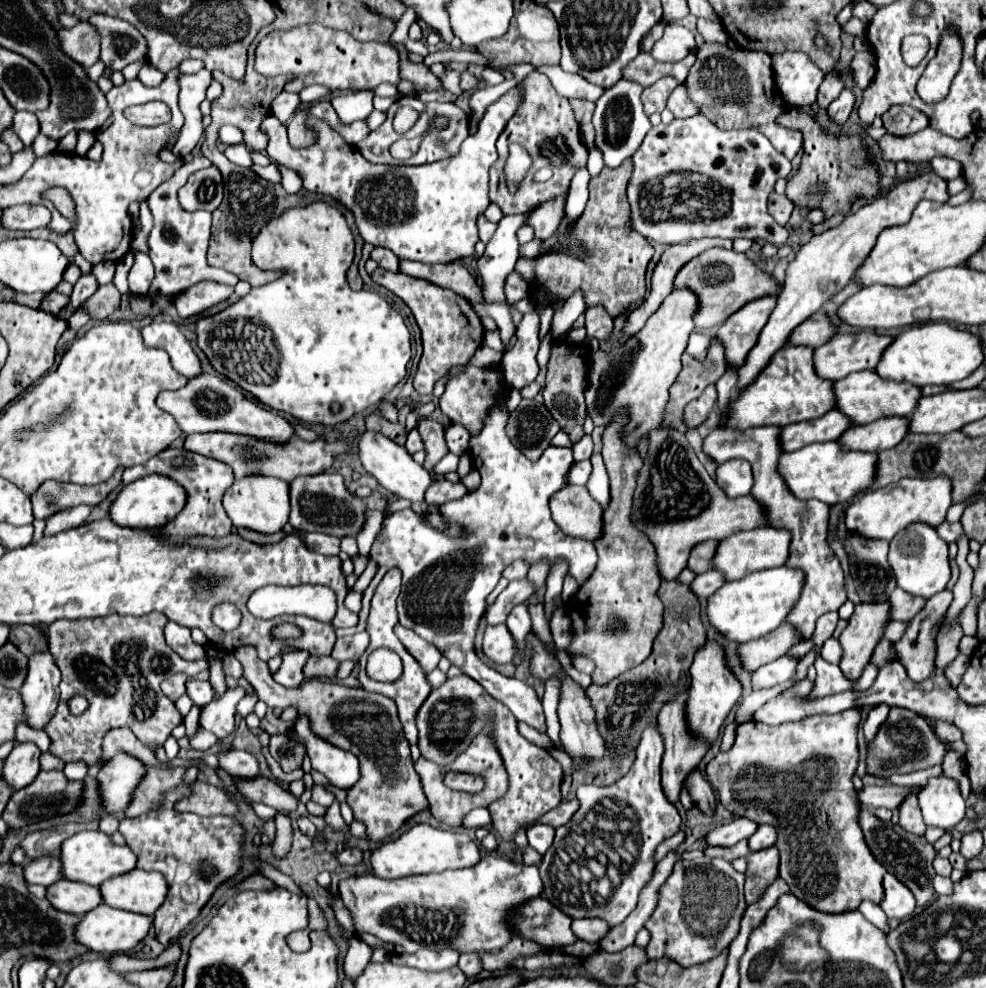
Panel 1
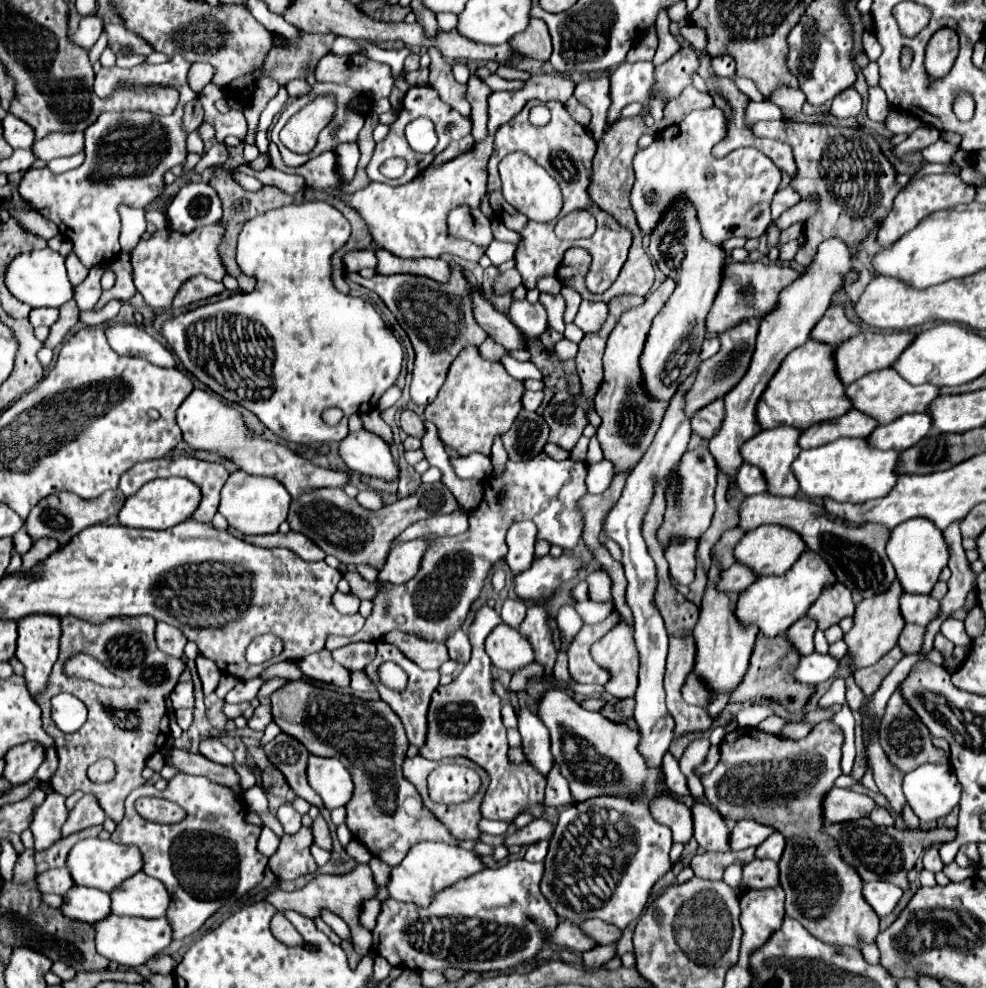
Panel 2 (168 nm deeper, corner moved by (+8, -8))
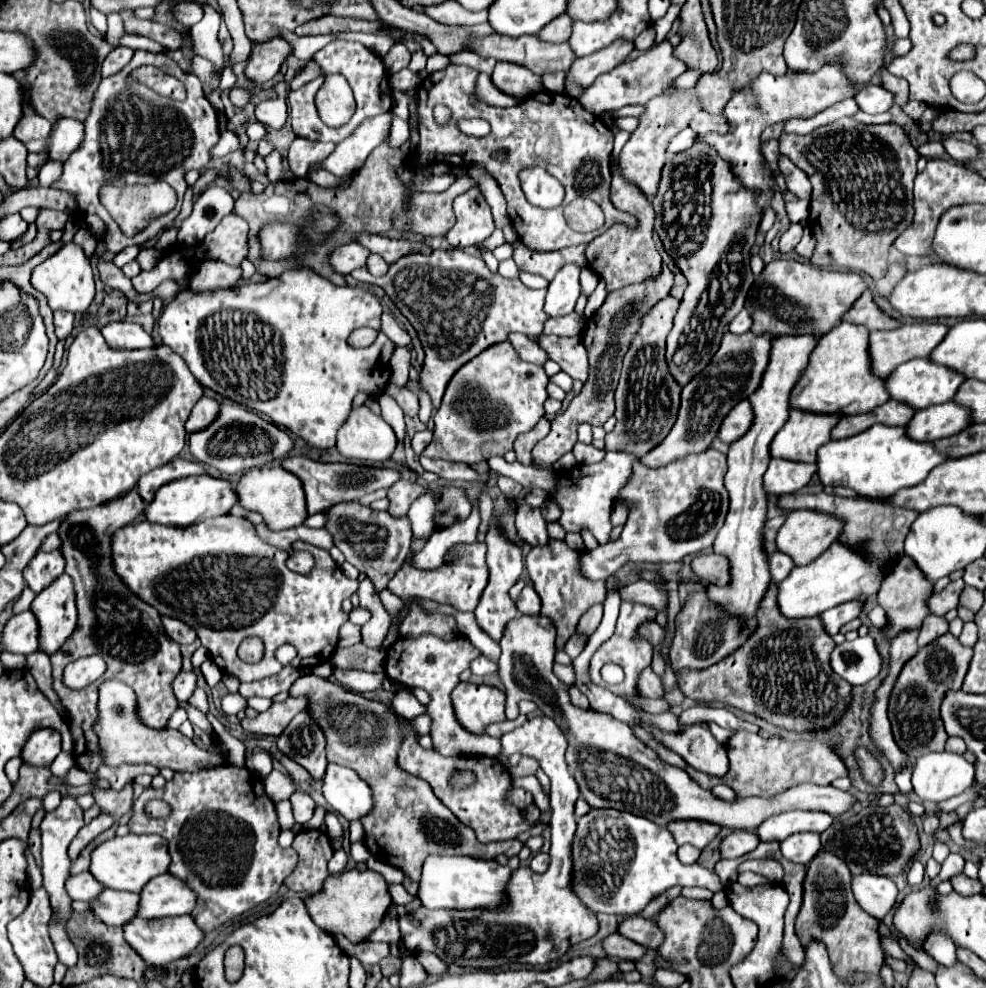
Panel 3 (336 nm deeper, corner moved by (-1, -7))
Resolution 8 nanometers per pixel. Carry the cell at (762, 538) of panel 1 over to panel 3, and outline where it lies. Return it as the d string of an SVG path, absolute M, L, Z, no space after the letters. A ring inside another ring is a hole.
M793 511L777 533L779 551L793 557L795 565L811 563L827 551L843 533L843 523L835 515L819 511Z

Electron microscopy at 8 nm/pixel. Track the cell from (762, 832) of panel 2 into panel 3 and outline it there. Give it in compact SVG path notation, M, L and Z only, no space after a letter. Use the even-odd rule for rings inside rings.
M789 811L789 813L781 813L765 819L765 823L761 823L761 827L757 829L757 835L761 841L765 839L783 841L789 835L801 833L801 831L823 833L833 825L833 821L835 819L823 811Z

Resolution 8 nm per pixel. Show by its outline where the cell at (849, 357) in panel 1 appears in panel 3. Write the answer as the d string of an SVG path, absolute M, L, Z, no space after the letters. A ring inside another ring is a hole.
M911 323L911 325L903 325L899 329L893 329L893 331L873 331L871 339L869 339L873 373L877 377L885 377L885 375L889 375L889 371L895 371L905 361L911 361L915 357L927 357L943 341L947 331L949 331L949 327L943 323Z

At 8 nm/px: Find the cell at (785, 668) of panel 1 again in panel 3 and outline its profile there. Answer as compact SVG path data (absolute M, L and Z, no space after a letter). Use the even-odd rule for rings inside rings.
M857 637L855 641L845 641L843 645L837 645L833 655L831 655L831 667L837 675L841 675L843 679L847 679L851 685L865 685L869 683L873 677L879 675L881 671L881 663L883 657L877 651L875 639L873 637Z

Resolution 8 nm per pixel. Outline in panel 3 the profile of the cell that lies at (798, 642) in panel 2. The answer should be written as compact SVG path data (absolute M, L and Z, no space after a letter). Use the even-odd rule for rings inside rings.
M849 601L849 603L841 603L841 605L833 607L831 611L821 613L821 619L823 619L823 623L825 623L825 631L829 631L829 635L839 633L841 625L845 625L845 623L849 623L851 619L859 617L861 609L863 609L863 603L859 603L859 601Z

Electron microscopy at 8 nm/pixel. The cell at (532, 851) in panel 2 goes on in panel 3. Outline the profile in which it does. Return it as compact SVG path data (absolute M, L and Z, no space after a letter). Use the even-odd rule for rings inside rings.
M537 853L537 855L531 859L529 867L531 867L535 873L547 871L547 867L549 867L549 855L547 855L547 853Z

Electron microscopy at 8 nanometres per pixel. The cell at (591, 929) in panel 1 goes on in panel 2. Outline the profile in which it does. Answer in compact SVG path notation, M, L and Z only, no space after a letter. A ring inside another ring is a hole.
M596 918L584 920L584 922L580 924L580 930L582 930L586 936L590 936L596 944L610 944L610 942L614 942L614 940L618 940L618 938L622 936L622 932L620 932L616 926L606 924L606 922L602 922L602 920L596 920Z

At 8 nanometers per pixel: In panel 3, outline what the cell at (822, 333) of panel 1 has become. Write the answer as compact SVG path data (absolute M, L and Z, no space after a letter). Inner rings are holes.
M867 289L859 299L857 303L845 313L843 321L849 321L849 323L855 323L855 325L865 325L869 327L871 331L877 331L877 329L897 329L901 323L889 315L885 315L879 305L875 303L873 299L873 293Z

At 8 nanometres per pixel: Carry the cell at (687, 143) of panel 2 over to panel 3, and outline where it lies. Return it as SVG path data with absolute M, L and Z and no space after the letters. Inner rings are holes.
M839 57L835 61L829 61L827 65L823 65L821 69L809 73L809 71L787 71L785 75L773 75L769 71L761 71L751 83L749 87L739 89L733 99L727 103L727 107L723 109L723 115L729 119L731 129L725 135L717 135L717 133L709 133L699 137L699 141L709 143L711 147L715 147L719 151L719 155L723 159L729 159L729 163L733 163L735 175L753 189L759 189L759 207L765 209L769 207L771 201L771 177L765 169L763 163L763 155L759 149L759 137L765 131L765 127L787 121L787 119L811 119L813 115L825 111L827 107L845 101L849 97L855 97L855 89L853 89L853 81L845 75L845 67L839 61Z

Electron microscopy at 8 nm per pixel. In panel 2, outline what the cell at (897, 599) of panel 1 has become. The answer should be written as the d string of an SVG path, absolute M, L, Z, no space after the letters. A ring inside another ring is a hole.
M902 594L900 596L900 612L904 622L908 624L928 624L936 612L940 612L938 600L932 596L912 596L912 594Z

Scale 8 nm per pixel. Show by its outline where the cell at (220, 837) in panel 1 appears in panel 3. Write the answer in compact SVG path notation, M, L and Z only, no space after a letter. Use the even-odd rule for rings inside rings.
M223 763L223 765L201 769L195 773L177 771L173 779L165 783L165 787L145 789L141 797L135 799L133 811L135 815L129 821L131 833L137 833L137 835L155 833L167 839L169 853L171 853L169 873L177 875L179 879L189 883L193 891L197 891L199 903L191 915L197 919L197 925L203 931L213 931L225 921L253 909L259 903L265 903L271 895L279 891L285 877L291 875L293 869L297 867L297 853L293 849L283 849L277 843L281 827L277 821L275 803L265 793L263 779L245 767ZM149 799L161 799L169 803L171 807L169 817L157 817L157 819L149 817L145 813L145 805Z

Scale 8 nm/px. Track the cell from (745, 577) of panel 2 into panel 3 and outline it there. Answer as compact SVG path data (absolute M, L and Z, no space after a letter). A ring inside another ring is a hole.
M775 553L769 557L769 569L771 569L771 578L776 583L781 583L789 573L791 569L795 567L793 559L785 553Z

